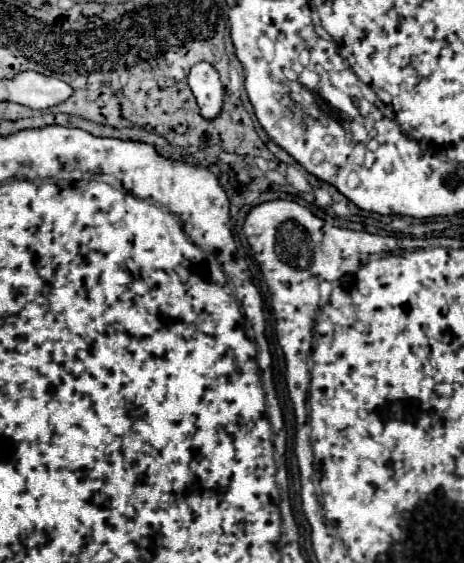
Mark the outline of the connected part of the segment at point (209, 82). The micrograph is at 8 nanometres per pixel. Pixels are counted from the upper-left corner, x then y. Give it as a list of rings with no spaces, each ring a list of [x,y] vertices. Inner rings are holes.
[[[204,61],[194,65],[188,75],[188,85],[198,101],[202,117],[214,119],[220,113],[222,95],[224,95],[224,89],[222,89],[216,69]]]

